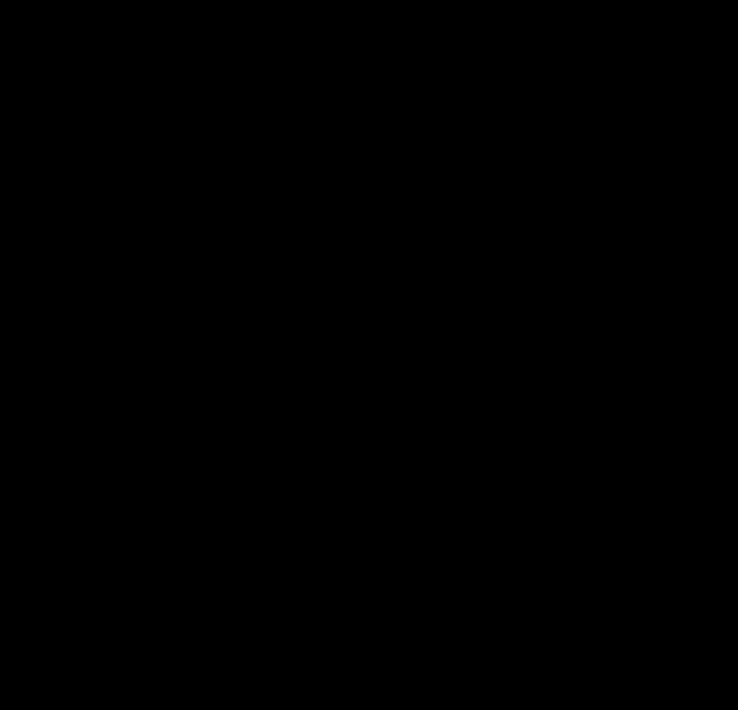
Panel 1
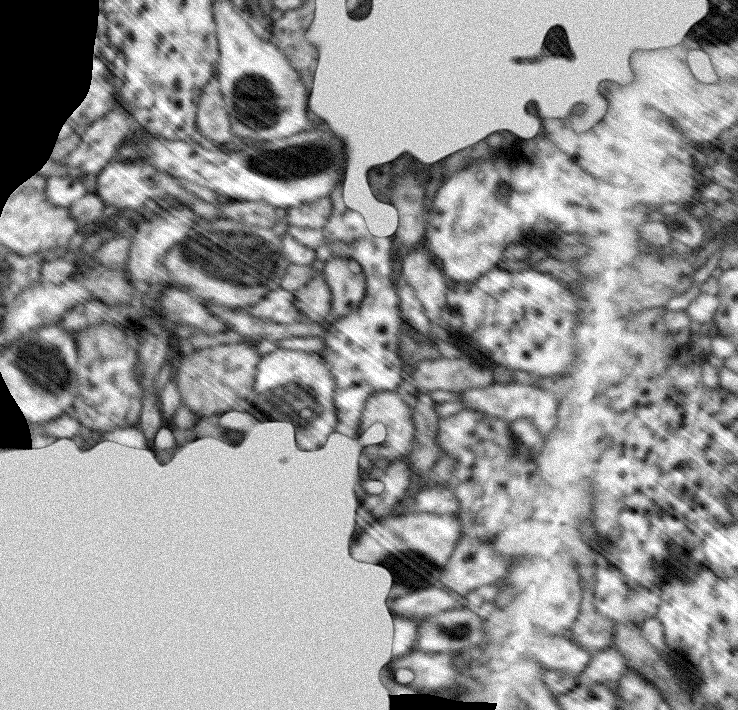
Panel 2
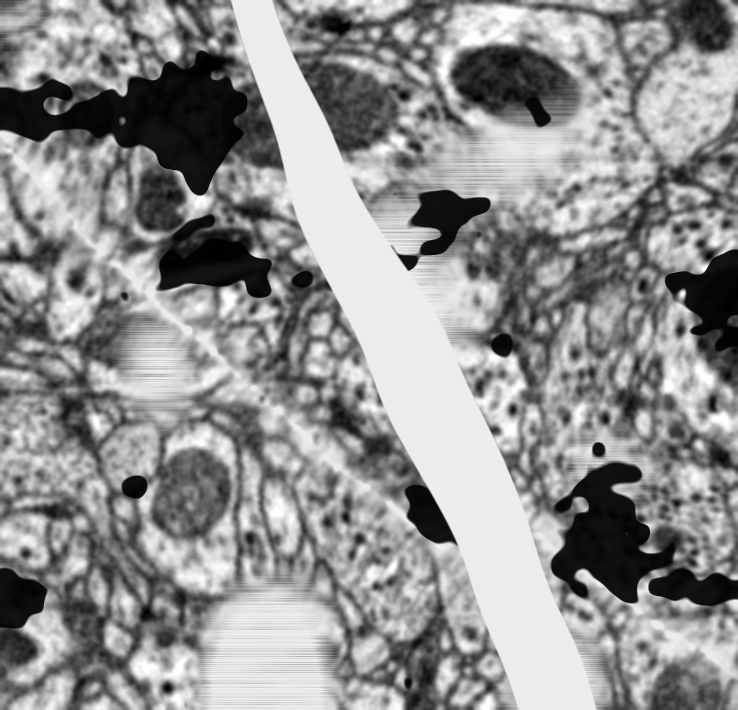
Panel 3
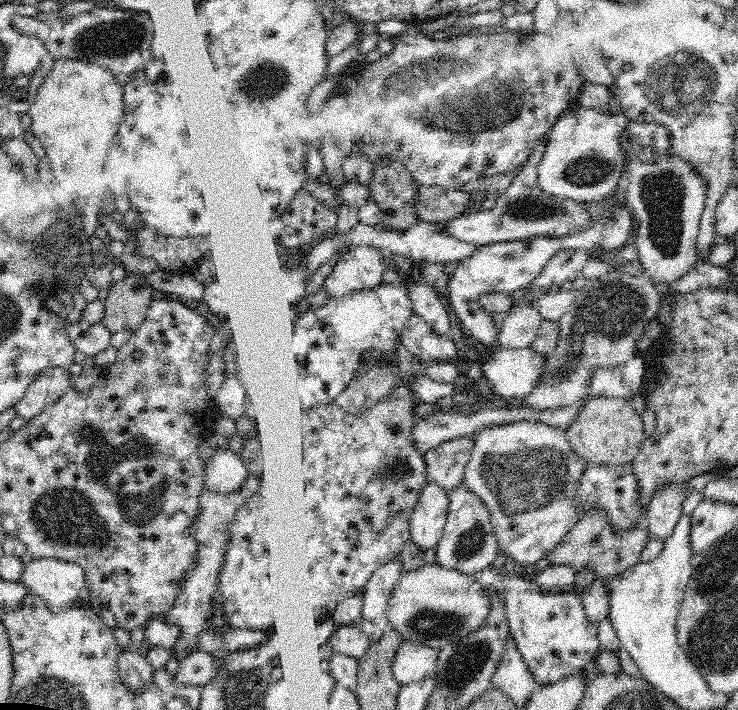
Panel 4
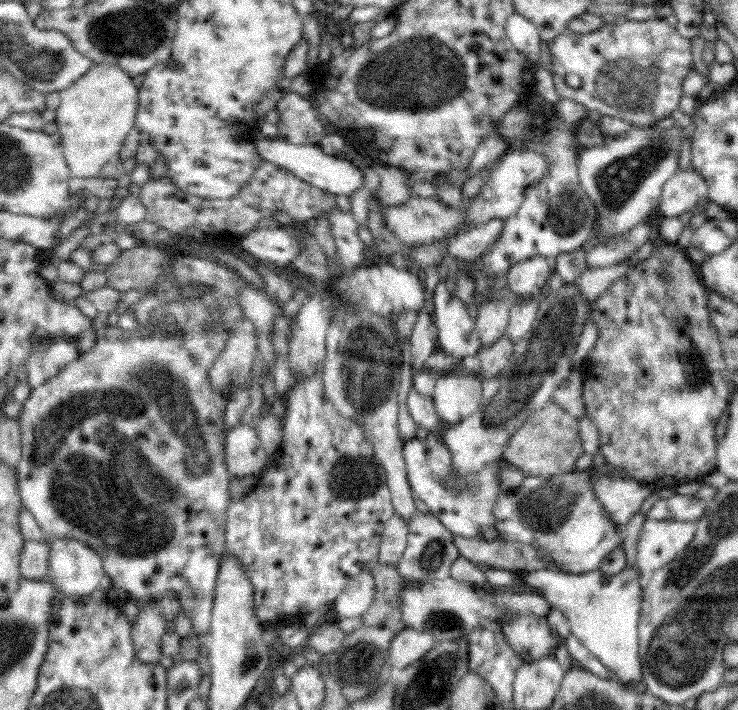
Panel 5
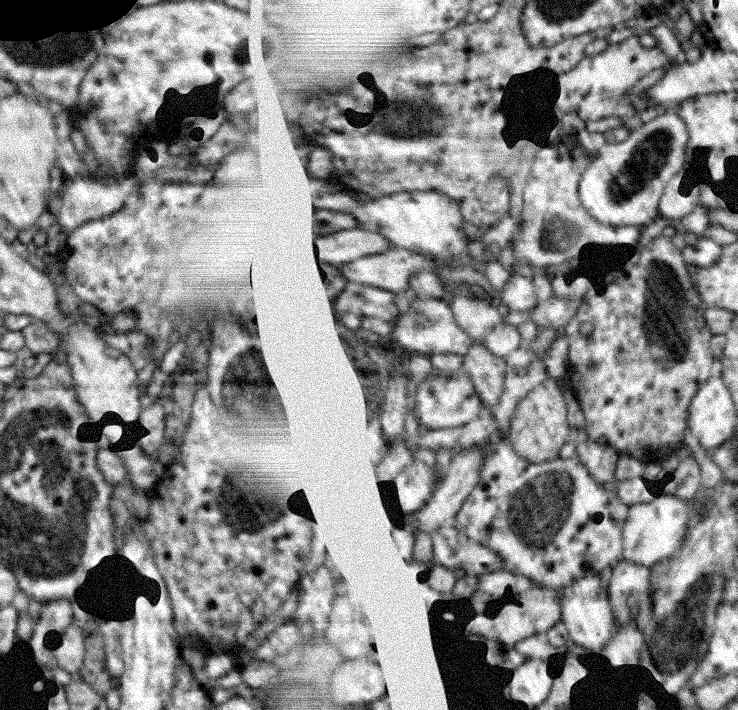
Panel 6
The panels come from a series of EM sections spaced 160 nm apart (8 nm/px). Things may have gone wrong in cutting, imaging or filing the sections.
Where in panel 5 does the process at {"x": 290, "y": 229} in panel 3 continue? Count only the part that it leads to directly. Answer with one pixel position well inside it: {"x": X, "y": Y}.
{"x": 395, "y": 185}

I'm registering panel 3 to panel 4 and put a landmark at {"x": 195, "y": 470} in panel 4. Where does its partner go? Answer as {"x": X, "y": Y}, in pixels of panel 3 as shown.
{"x": 560, "y": 483}

